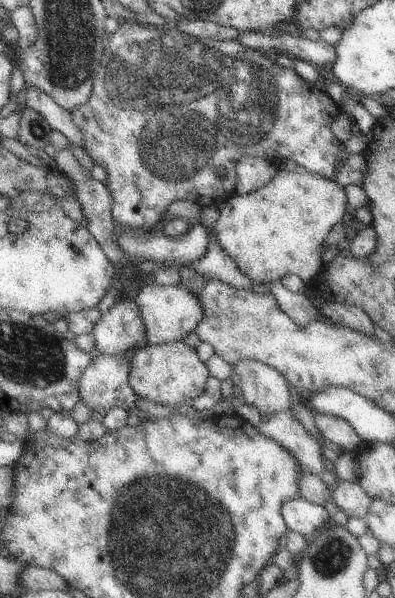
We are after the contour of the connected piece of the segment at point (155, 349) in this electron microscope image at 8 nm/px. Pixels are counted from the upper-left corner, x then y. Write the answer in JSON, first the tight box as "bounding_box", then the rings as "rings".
{"bounding_box":[128,342,210,406],"rings":[[[170,342],[163,344],[141,345],[130,360],[131,370],[128,383],[139,398],[162,406],[175,406],[177,404],[191,404],[205,390],[207,379],[210,377],[208,368],[197,356],[196,349],[184,342]]]}

